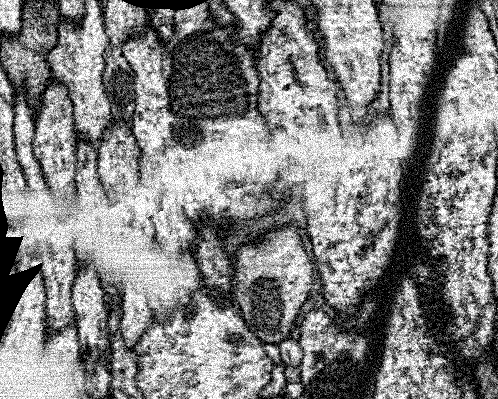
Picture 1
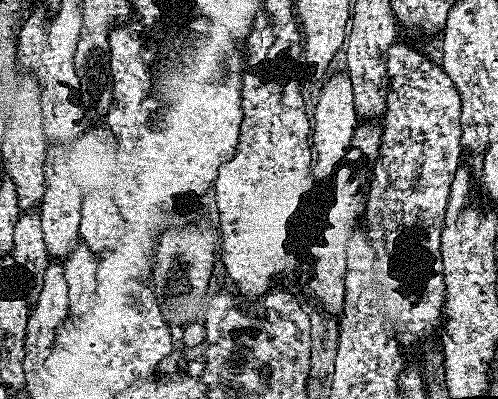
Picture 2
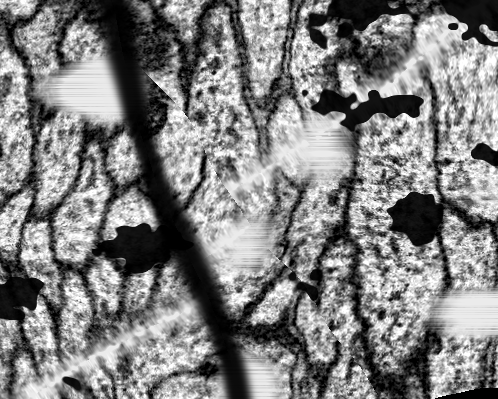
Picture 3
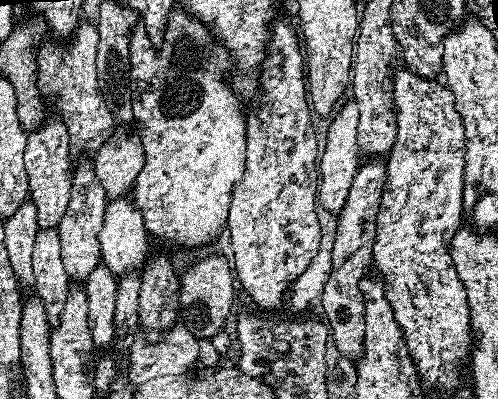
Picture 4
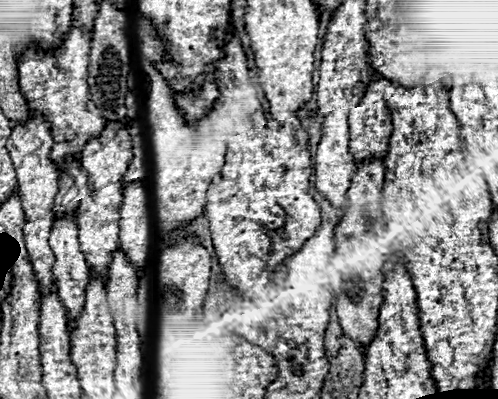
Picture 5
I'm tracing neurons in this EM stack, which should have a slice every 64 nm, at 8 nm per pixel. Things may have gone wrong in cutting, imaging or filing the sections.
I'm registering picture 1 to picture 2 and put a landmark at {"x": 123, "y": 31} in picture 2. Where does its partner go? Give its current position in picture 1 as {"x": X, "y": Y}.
{"x": 142, "y": 53}

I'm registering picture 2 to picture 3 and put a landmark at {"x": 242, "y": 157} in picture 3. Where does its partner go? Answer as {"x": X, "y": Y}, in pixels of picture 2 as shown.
{"x": 290, "y": 143}

